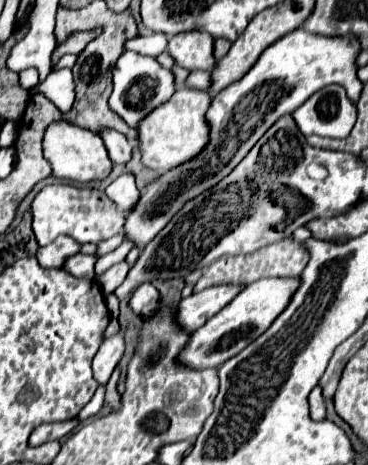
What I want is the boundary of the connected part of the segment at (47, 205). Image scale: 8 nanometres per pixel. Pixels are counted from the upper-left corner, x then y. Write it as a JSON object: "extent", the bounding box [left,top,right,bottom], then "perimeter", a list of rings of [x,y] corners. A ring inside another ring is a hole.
{"extent":[29,183,125,245],"perimeter":[[[67,183],[45,185],[29,207],[33,215],[33,233],[39,245],[51,243],[59,233],[67,233],[77,243],[99,243],[117,235],[125,223],[125,215],[117,211],[117,205],[107,197],[105,191],[91,187],[75,187]]]}

